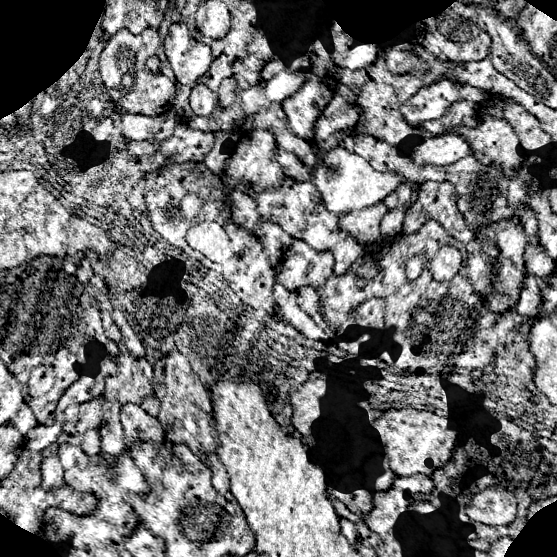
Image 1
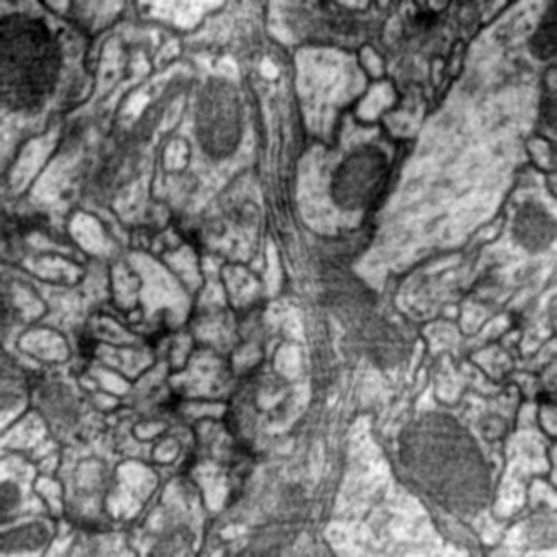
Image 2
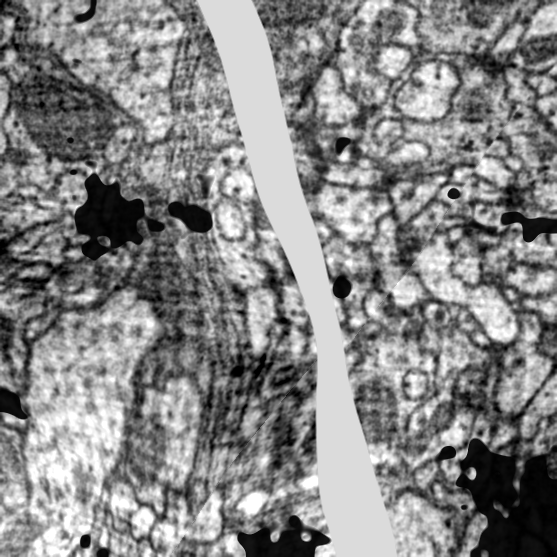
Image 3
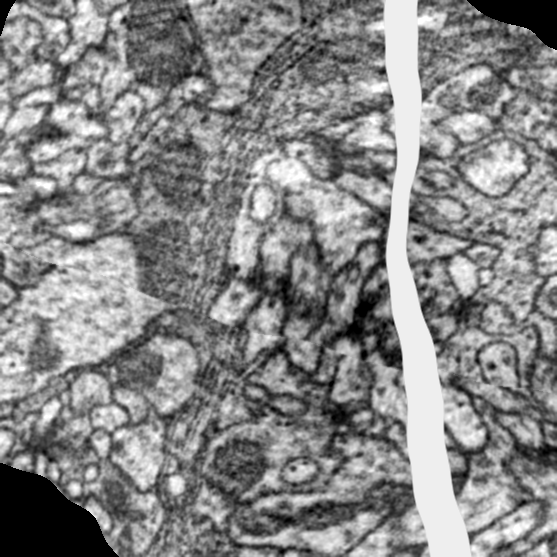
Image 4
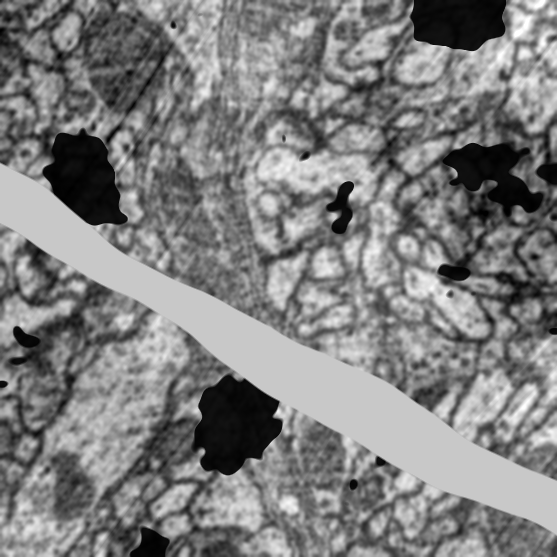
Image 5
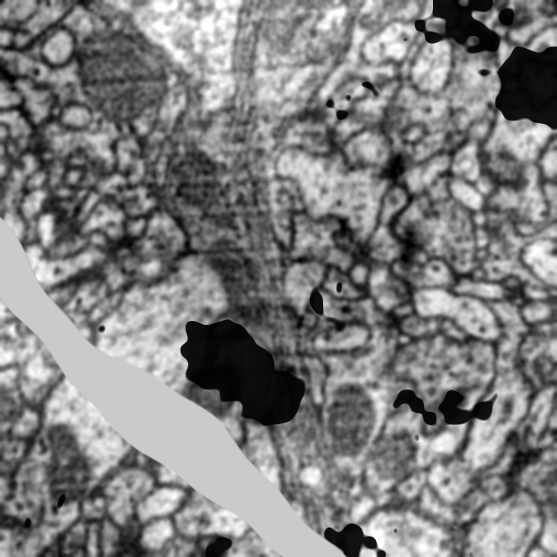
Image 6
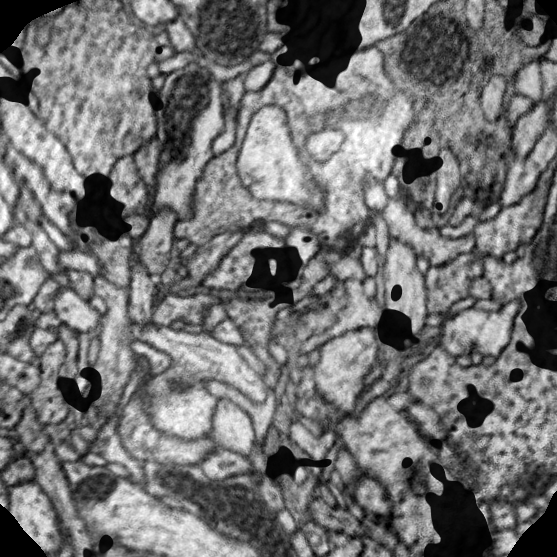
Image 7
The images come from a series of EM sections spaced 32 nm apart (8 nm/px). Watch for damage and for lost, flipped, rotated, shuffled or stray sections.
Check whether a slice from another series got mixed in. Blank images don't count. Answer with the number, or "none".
7

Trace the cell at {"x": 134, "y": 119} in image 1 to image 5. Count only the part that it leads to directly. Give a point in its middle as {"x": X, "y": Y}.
{"x": 328, "y": 92}

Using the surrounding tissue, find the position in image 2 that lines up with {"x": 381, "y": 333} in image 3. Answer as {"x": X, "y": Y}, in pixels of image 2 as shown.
{"x": 208, "y": 218}

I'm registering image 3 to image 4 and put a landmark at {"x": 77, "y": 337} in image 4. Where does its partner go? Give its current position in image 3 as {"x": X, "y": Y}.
{"x": 93, "y": 441}

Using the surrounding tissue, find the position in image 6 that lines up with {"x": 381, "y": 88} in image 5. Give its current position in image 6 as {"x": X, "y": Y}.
{"x": 396, "y": 89}

